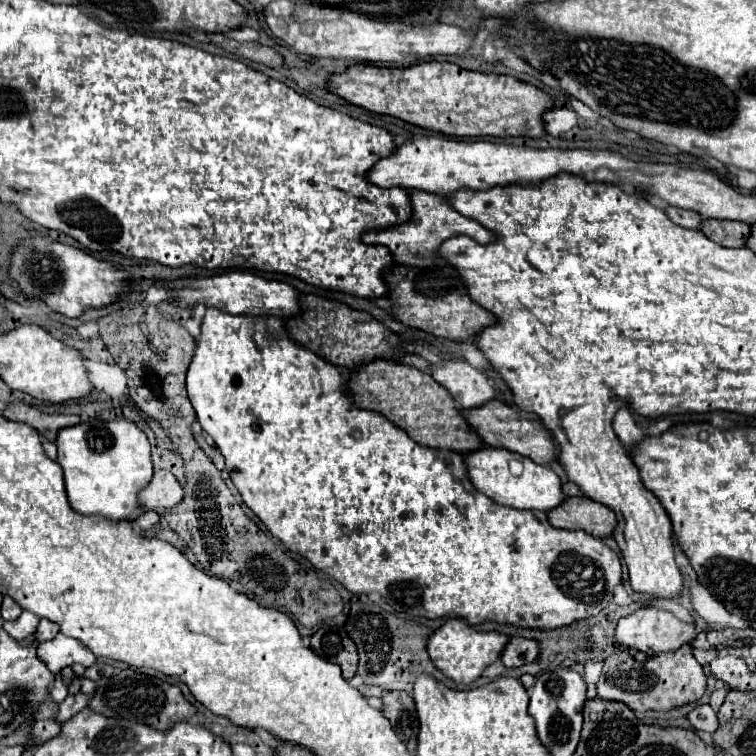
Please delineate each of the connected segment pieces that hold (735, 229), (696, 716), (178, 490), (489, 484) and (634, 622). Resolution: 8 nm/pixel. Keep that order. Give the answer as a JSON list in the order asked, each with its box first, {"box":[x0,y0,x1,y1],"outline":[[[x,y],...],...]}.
[{"box":[700,219,750,247],"outline":[[[706,219],[700,225],[700,231],[714,243],[722,247],[744,247],[748,235],[750,235],[750,225],[742,221],[720,221],[720,219]]]},{"box":[688,705,718,733],"outline":[[[700,705],[694,711],[688,713],[688,721],[692,723],[692,727],[696,731],[706,731],[706,733],[714,733],[718,729],[718,717],[712,711],[710,705]]]},{"box":[140,471,184,511],"outline":[[[156,471],[152,475],[152,483],[140,491],[140,505],[144,511],[156,511],[156,509],[170,509],[178,505],[184,497],[182,485],[176,481],[176,477],[170,471]]]},{"box":[464,445,566,511],"outline":[[[484,445],[484,451],[476,451],[476,455],[464,455],[464,463],[472,485],[500,505],[508,505],[514,509],[550,511],[566,499],[566,495],[562,493],[562,483],[550,467],[538,465],[528,457],[506,451],[504,447],[498,449]]]},{"box":[616,607,696,655],"outline":[[[642,607],[636,613],[624,617],[618,621],[616,627],[616,639],[620,645],[624,647],[634,647],[642,653],[654,655],[654,653],[668,653],[668,651],[676,651],[686,643],[692,643],[696,639],[696,627],[692,623],[680,621],[678,617],[674,617],[670,611],[664,609],[656,609],[656,607]]]}]

